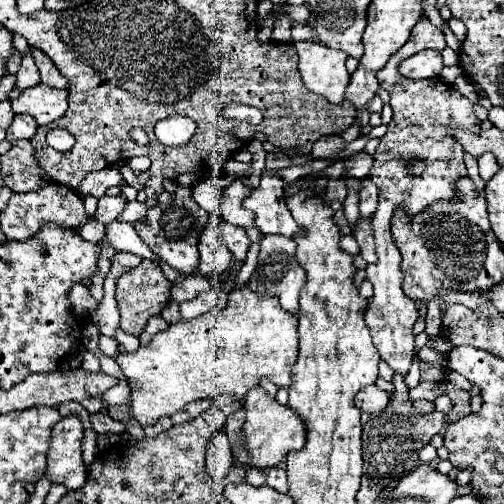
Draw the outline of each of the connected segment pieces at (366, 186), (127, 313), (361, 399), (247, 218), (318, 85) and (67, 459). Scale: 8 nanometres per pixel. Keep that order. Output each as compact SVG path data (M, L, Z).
M366 178L360 188L360 216L372 218L378 206L378 188Z
M142 260L136 268L130 268L124 274L120 274L116 278L116 300L122 316L122 326L120 326L122 332L140 336L148 318L158 316L164 310L164 306L170 302L170 288L172 282L162 274L160 266L150 260Z
M370 384L358 392L356 400L358 400L358 408L362 408L364 412L382 412L388 406L390 394L380 390L376 384Z
M232 182L222 198L222 218L224 222L232 224L232 226L240 226L240 228L248 228L254 224L254 212L246 210L242 206L244 198L250 194L250 188L244 186L242 182Z
M294 42L294 46L300 56L298 70L304 86L314 94L324 96L332 104L340 104L350 80L350 74L344 66L346 54L342 50L326 48L318 42Z
M78 414L66 416L58 420L58 424L54 424L54 434L46 454L46 474L50 474L50 480L54 484L64 484L68 490L78 490L86 484L82 440L84 424Z

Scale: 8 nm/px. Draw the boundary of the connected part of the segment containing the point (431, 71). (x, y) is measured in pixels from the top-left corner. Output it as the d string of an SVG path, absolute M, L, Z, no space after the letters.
M422 50L400 64L400 72L412 80L434 78L440 74L442 68L442 54L438 50Z

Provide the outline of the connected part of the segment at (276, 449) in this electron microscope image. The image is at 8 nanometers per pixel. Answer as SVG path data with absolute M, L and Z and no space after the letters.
M256 386L246 394L246 422L244 422L244 436L246 436L246 448L250 448L252 466L256 468L272 468L276 466L288 452L300 450L306 444L306 426L298 412L294 412L286 404L278 404L274 396L270 396L264 388Z

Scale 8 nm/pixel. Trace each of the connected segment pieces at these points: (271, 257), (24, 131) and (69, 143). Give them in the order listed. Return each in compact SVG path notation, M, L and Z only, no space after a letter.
M264 236L260 242L260 256L256 272L250 276L248 286L262 294L274 294L280 298L280 304L290 310L298 312L298 296L302 292L302 286L306 284L306 272L296 260L296 248L288 248L288 238L284 236Z
M16 116L8 128L6 140L10 144L14 144L16 140L30 140L36 134L36 128L38 128L38 124L32 116Z
M52 130L52 132L48 132L46 140L58 152L68 152L74 146L74 142L76 142L74 136L70 132L66 132L66 130Z

